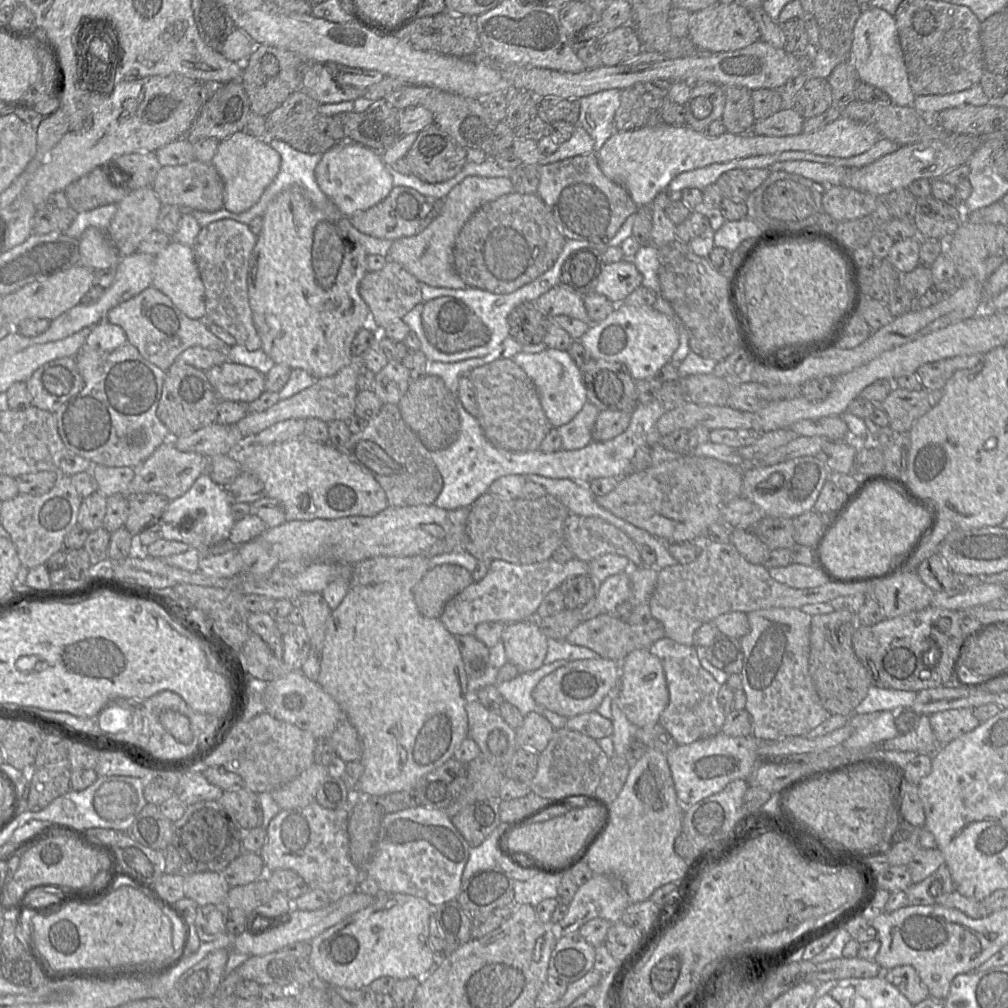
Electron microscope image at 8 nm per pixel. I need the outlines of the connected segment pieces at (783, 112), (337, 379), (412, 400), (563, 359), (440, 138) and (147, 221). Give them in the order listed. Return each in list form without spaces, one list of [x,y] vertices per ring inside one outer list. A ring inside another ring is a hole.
[[[780,109],[768,118],[755,121],[748,133],[785,137],[802,133],[804,119],[793,109]]]
[[[354,359],[336,374],[330,377],[315,379],[310,387],[289,398],[279,399],[278,402],[265,411],[249,412],[243,419],[236,423],[236,427],[244,436],[244,443],[271,425],[287,419],[307,419],[312,417],[327,423],[332,420],[348,422],[355,415],[355,399],[359,391],[357,387],[357,374],[360,365],[360,359]]]
[[[425,374],[411,380],[397,405],[404,422],[429,451],[446,449],[460,437],[462,422],[457,403],[439,376]]]
[[[547,348],[540,353],[520,352],[513,360],[526,372],[535,384],[542,407],[554,428],[569,423],[588,401],[581,368],[568,351]]]
[[[432,124],[418,133],[405,160],[410,174],[423,182],[436,184],[456,176],[467,163],[467,149]]]
[[[152,187],[131,190],[123,200],[116,204],[117,210],[106,231],[106,235],[121,258],[137,252],[139,244],[156,229],[162,206]]]

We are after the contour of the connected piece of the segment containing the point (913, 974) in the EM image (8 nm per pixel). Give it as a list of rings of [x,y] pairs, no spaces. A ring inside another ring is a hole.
[[[910,965],[883,970],[884,978],[895,986],[915,1006],[928,998],[929,991],[917,971]]]

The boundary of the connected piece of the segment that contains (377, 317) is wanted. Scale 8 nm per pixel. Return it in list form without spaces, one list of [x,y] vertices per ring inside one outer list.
[[[388,261],[379,271],[368,271],[359,282],[358,291],[370,308],[370,324],[376,329],[384,329],[402,319],[413,307],[423,302],[419,281],[394,261]]]

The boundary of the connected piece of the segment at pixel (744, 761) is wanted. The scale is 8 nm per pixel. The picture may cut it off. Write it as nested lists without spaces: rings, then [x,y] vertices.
[[[722,732],[686,745],[677,745],[666,760],[679,800],[694,805],[699,801],[722,791],[736,779],[748,779],[759,764],[757,749],[760,740],[755,737],[730,737]]]

